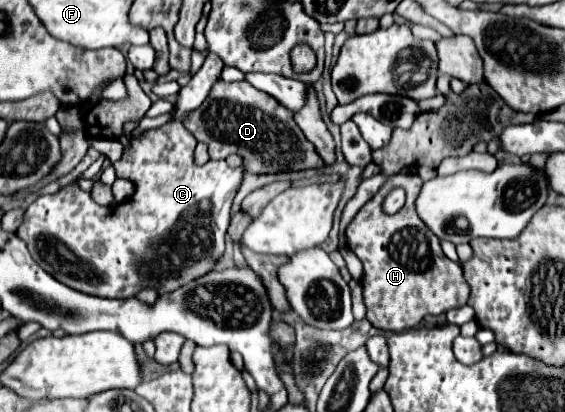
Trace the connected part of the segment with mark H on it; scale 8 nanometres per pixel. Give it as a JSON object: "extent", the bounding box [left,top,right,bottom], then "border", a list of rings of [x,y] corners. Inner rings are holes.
{"extent":[346,173,468,331],"border":[[[416,173],[390,175],[380,191],[358,211],[346,229],[348,247],[364,265],[362,295],[366,303],[366,319],[382,331],[406,331],[416,327],[426,315],[440,315],[448,309],[462,307],[468,301],[468,283],[460,263],[444,257],[440,239],[424,225],[414,209],[422,179]],[[392,187],[404,187],[406,205],[392,217],[382,213],[382,201]]]}

